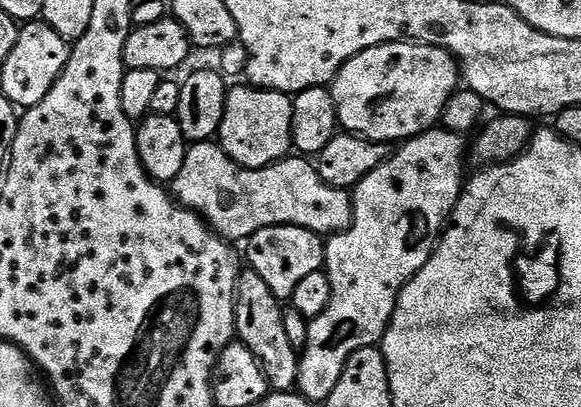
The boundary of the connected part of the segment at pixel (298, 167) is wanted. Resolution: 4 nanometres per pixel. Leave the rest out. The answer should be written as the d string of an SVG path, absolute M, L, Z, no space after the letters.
M218 142L191 143L185 165L173 181L174 196L204 216L231 241L250 240L266 227L294 225L316 233L338 233L351 223L353 195L320 177L310 158L284 157L267 167L240 167Z

